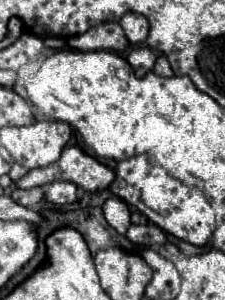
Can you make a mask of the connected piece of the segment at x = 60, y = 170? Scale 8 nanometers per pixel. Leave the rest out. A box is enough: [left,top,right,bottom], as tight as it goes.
[16,145,114,191]

